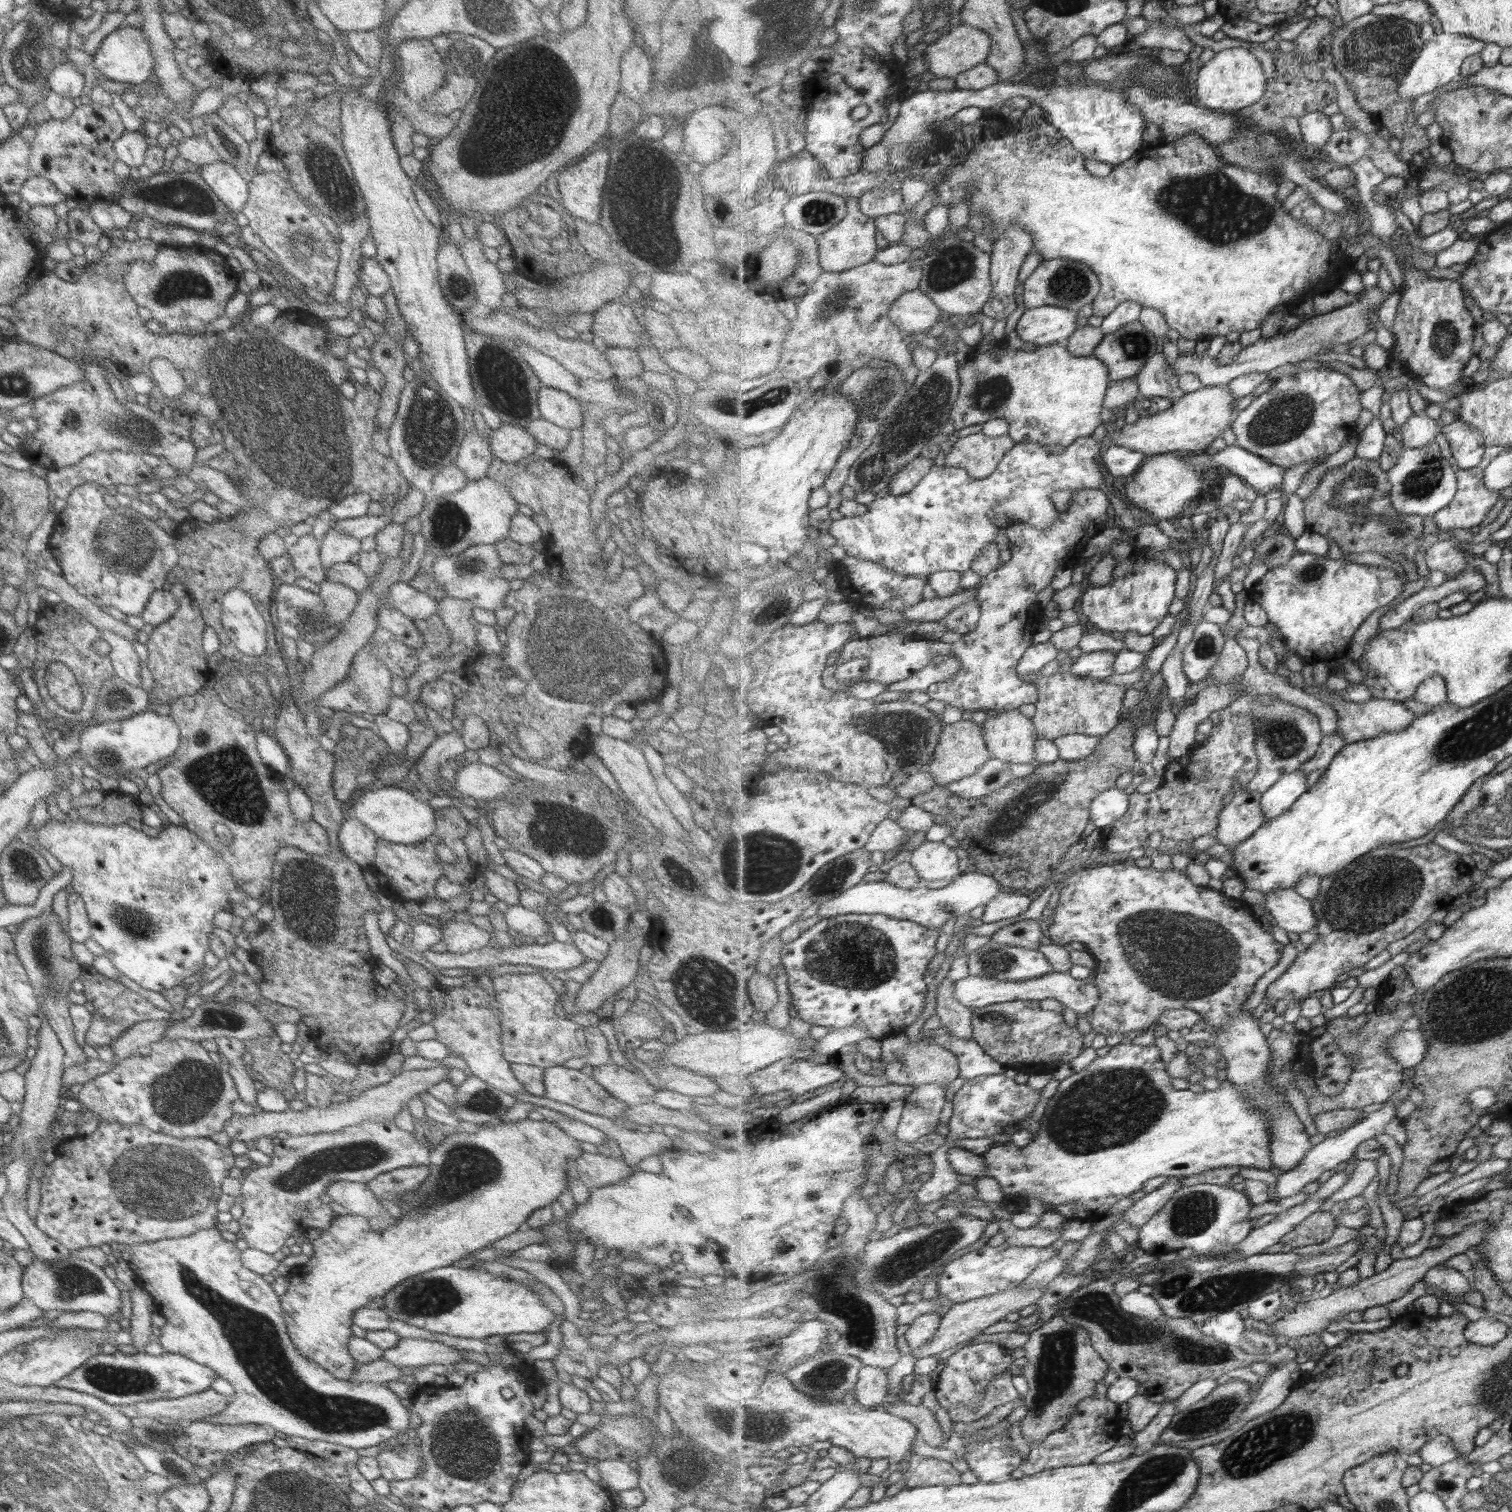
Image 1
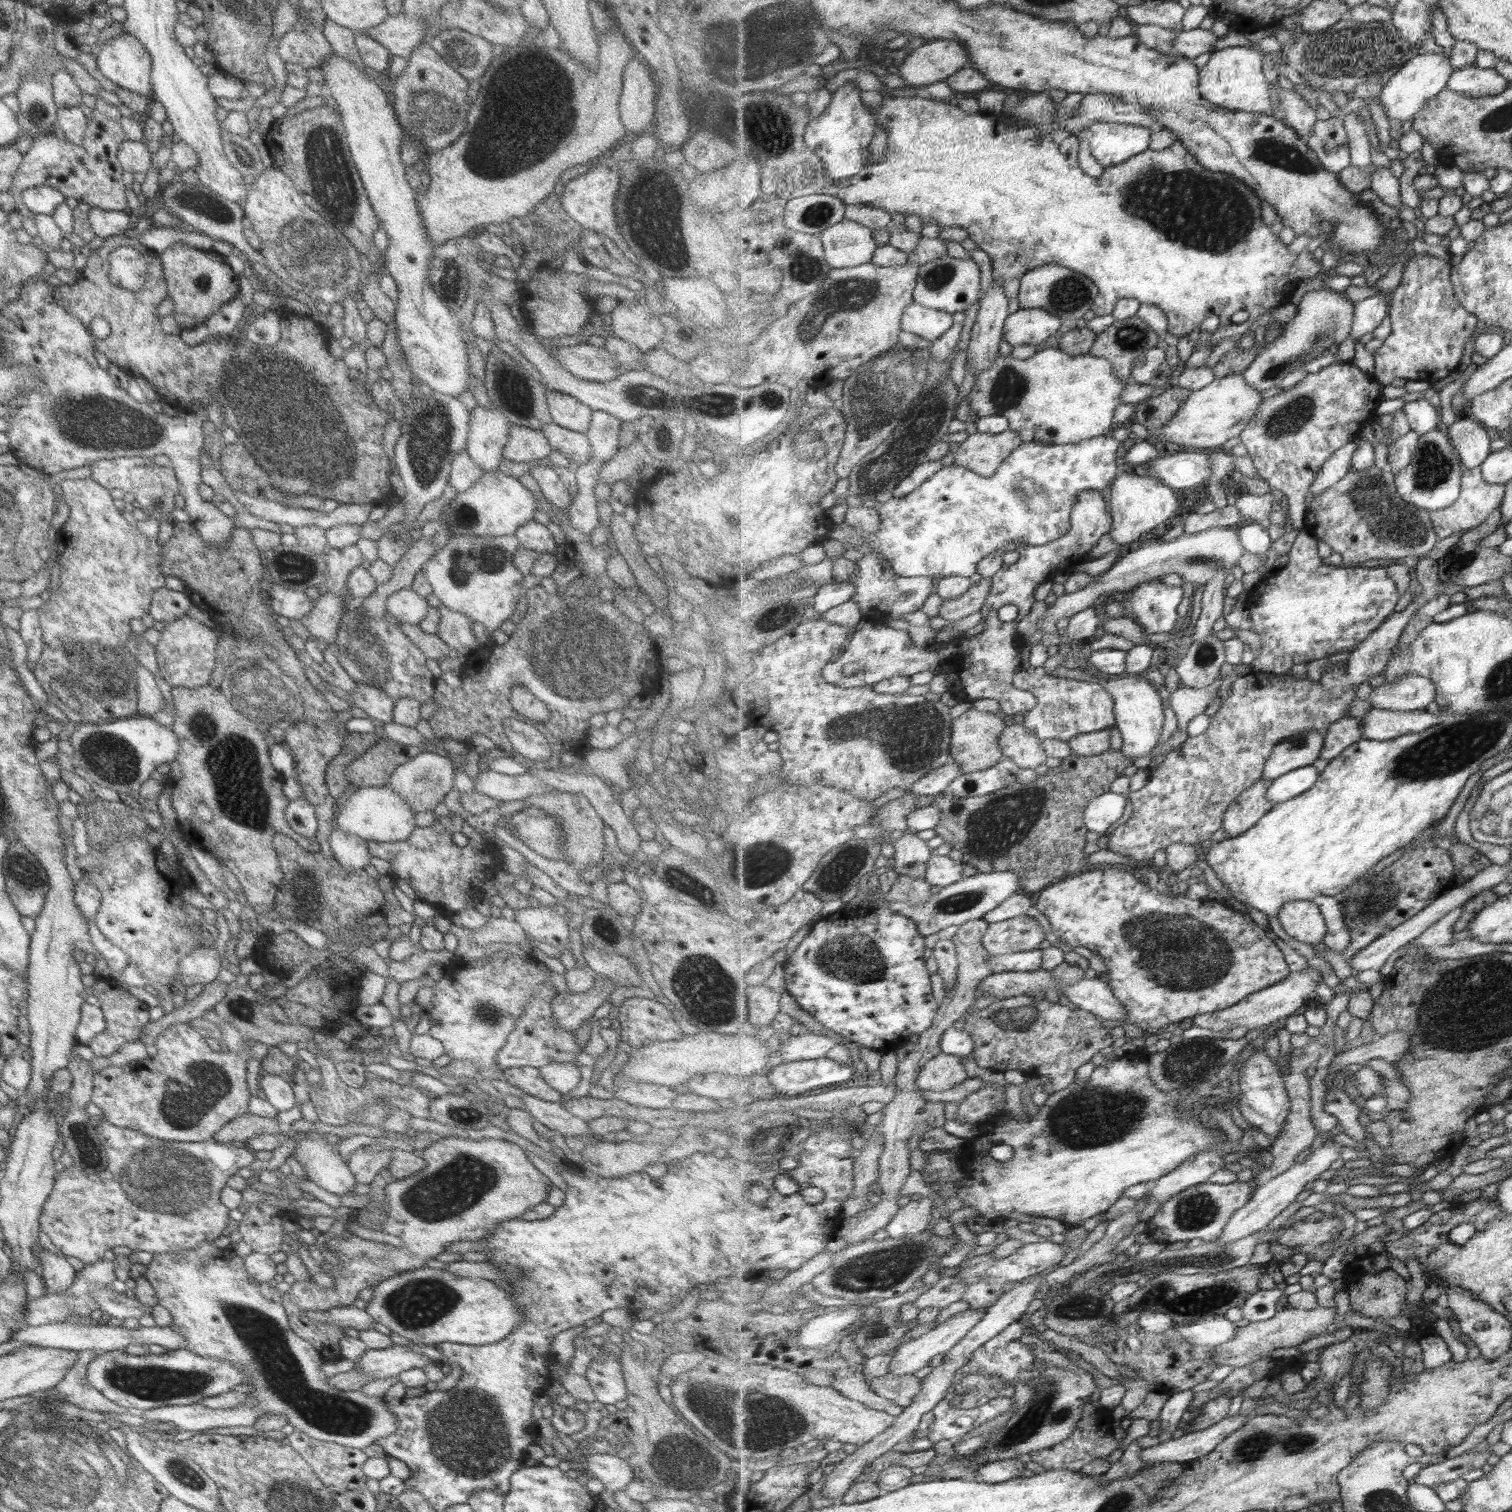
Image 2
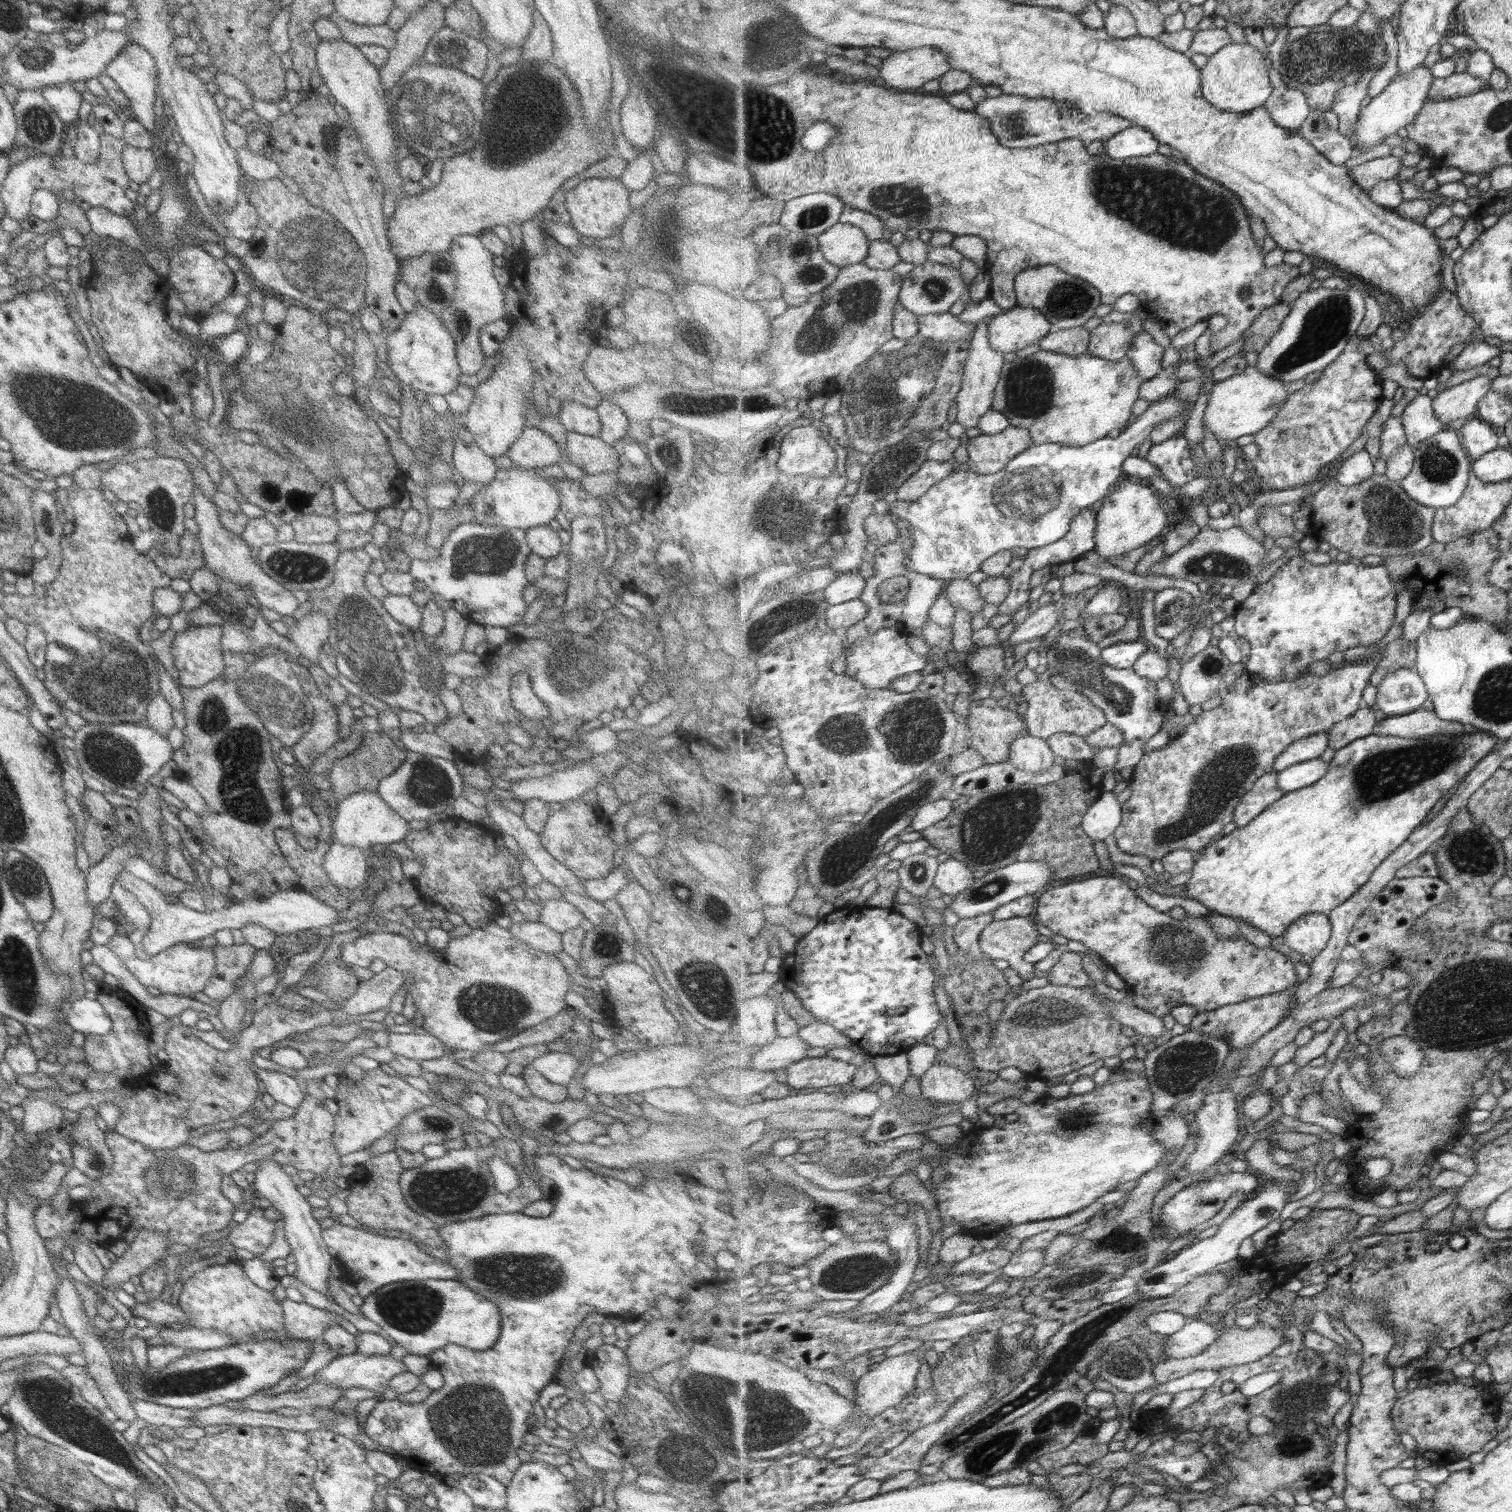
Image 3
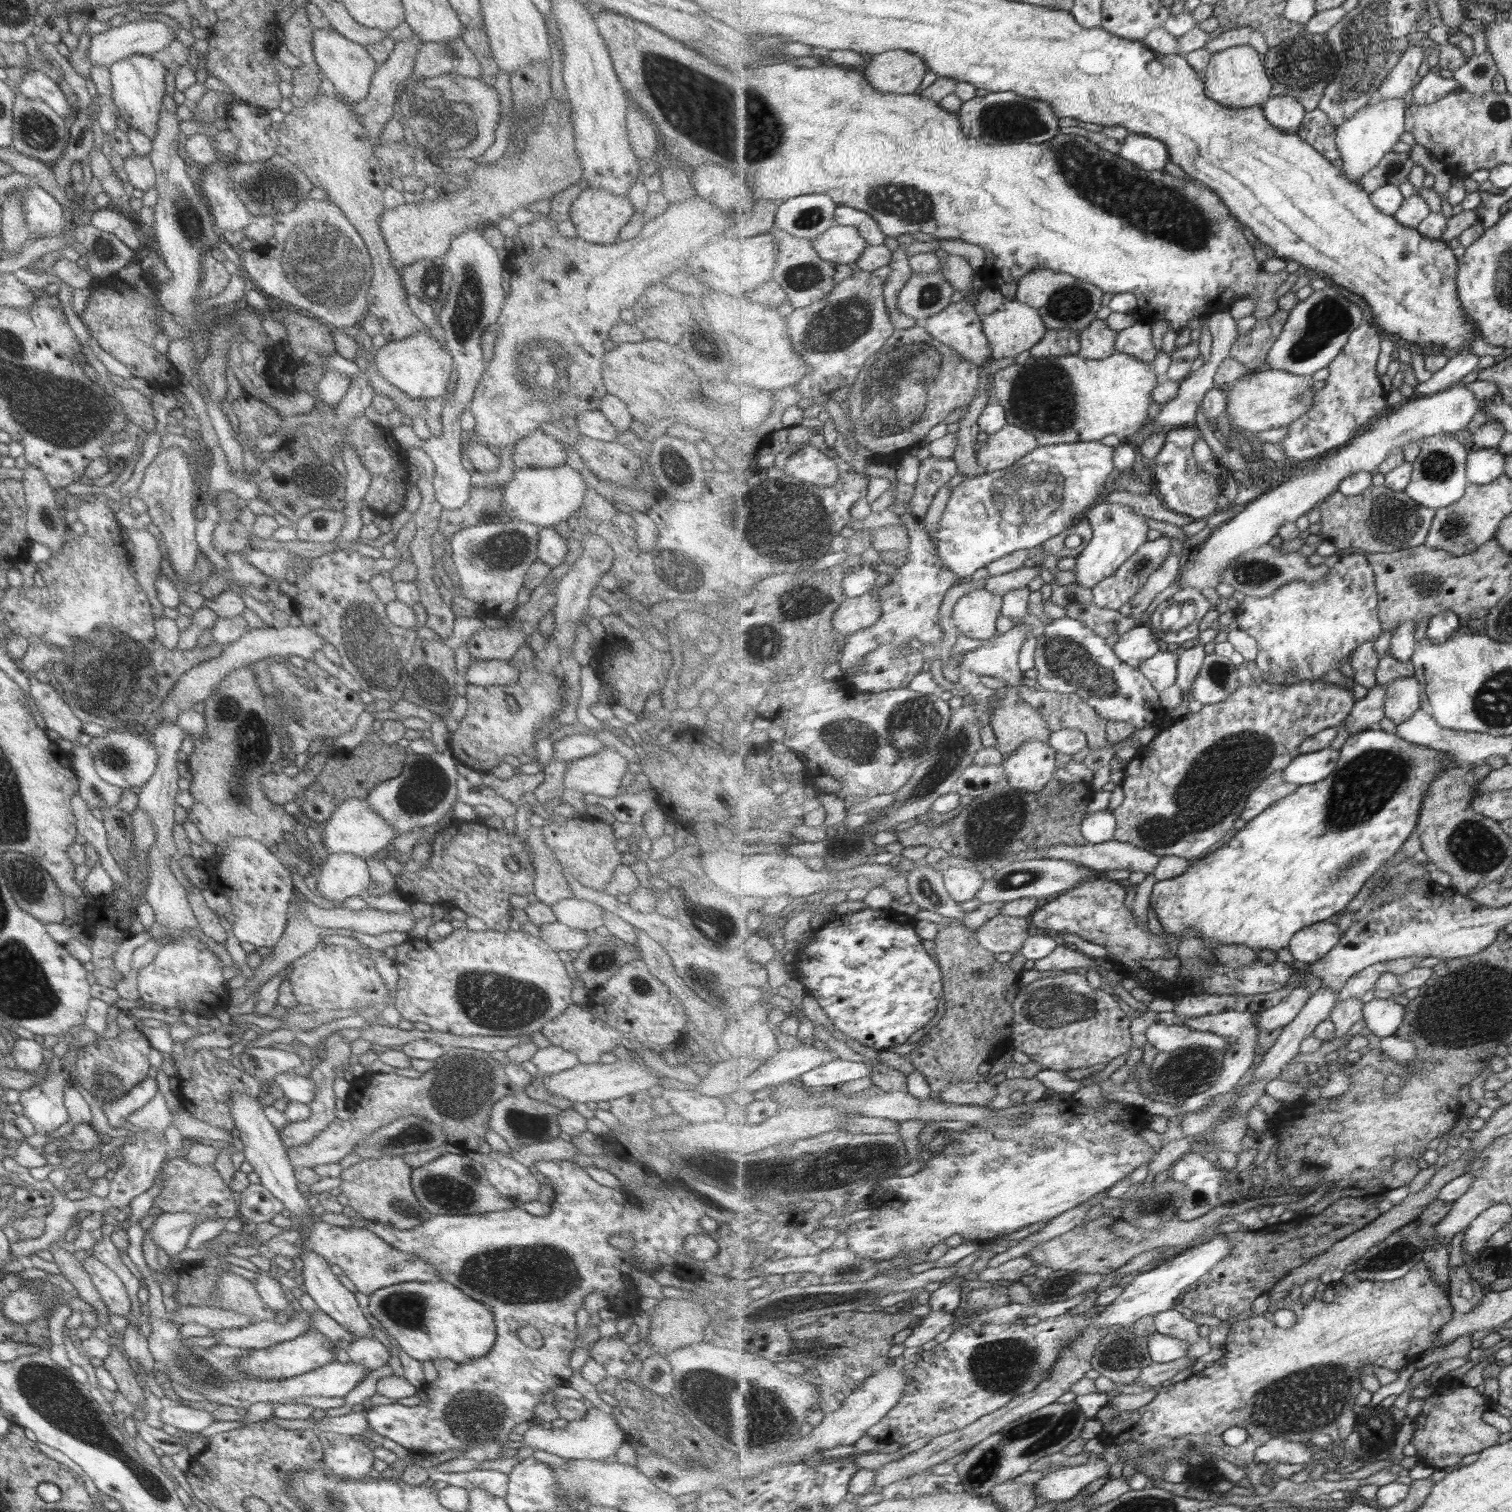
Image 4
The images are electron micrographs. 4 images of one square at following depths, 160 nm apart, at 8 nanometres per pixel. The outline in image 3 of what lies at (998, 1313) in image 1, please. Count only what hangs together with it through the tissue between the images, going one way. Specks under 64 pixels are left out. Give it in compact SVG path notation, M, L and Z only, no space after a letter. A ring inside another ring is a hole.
M926 1342L923 1347L911 1353L889 1357L874 1364L872 1370L857 1381L857 1398L854 1400L857 1404L857 1411L859 1411L857 1415L873 1418L905 1401L906 1397L916 1390L915 1384L919 1376L918 1370L921 1368L921 1358L924 1356L923 1352L930 1348L932 1348L931 1342Z

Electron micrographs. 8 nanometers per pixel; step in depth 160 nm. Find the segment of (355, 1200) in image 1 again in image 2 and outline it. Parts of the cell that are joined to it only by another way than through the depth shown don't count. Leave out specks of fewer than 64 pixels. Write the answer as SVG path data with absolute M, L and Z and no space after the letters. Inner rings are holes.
M315 1131L304 1132L303 1138L299 1142L295 1142L291 1158L296 1160L304 1170L306 1178L313 1184L323 1188L335 1196L352 1195L350 1188L356 1184L353 1175L349 1172L346 1162L338 1154L337 1148L327 1143L325 1139Z

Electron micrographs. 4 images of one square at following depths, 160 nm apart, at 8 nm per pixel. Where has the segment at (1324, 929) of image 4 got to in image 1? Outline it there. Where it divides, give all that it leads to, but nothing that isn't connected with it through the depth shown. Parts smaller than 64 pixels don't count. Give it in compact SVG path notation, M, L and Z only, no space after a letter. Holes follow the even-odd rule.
M1279 889L1265 895L1263 906L1285 932L1299 935L1304 932L1314 933L1317 929L1317 916L1313 914L1312 902L1294 889Z

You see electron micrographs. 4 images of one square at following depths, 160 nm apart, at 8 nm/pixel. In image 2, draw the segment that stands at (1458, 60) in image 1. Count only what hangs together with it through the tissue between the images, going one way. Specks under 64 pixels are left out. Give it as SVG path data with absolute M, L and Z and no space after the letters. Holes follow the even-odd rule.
M1421 54L1414 56L1402 66L1395 76L1391 77L1388 84L1380 96L1380 102L1384 106L1383 110L1389 120L1411 120L1417 113L1423 110L1427 103L1437 96L1442 90L1447 89L1448 80L1453 74L1454 68L1450 61L1450 56L1443 54Z

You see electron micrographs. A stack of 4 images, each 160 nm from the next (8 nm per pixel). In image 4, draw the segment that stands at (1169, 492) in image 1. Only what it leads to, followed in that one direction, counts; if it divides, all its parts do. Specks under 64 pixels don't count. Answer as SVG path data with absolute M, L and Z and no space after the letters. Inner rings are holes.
M1101 502L1090 509L1085 518L1090 521L1093 528L1094 537L1086 546L1084 551L1076 558L1076 567L1074 573L1076 584L1083 588L1095 588L1106 578L1112 577L1117 569L1129 560L1137 552L1141 545L1149 542L1147 532L1147 519L1141 514L1137 514L1129 506L1119 505L1117 503Z

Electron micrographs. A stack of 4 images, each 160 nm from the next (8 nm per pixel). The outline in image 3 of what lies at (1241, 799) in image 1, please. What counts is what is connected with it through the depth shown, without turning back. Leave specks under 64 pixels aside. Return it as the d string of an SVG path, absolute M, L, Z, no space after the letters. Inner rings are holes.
M1275 770L1262 776L1237 805L1237 810L1234 813L1234 822L1237 827L1247 826L1265 809L1280 801L1286 793L1286 790L1279 786L1278 773Z

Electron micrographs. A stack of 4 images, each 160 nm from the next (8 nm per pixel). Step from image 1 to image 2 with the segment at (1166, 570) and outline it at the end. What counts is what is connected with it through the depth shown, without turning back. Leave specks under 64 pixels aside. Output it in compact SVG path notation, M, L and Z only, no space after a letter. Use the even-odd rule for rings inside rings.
M1154 578L1149 582L1142 582L1137 586L1132 591L1131 598L1123 605L1109 596L1104 597L1101 605L1103 605L1103 610L1109 616L1112 616L1113 619L1131 617L1129 616L1129 612L1132 612L1147 632L1159 634L1173 632L1179 626L1177 623L1179 622L1177 608L1181 606L1181 602L1183 602L1183 598L1185 597L1181 586L1167 586L1161 583L1160 578Z

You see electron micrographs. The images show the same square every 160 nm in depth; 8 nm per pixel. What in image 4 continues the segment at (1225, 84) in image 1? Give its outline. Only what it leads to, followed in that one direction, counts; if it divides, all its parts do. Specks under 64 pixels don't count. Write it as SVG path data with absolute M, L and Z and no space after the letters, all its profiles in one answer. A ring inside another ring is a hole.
M1235 46L1215 53L1203 77L1209 98L1236 109L1262 106L1272 94L1273 83L1264 63L1264 55L1253 46Z

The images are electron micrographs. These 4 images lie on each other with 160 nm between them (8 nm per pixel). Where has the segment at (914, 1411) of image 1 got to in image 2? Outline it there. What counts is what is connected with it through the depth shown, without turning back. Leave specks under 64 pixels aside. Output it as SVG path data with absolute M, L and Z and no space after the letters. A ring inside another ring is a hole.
M864 1358L865 1362L853 1368L840 1369L837 1372L837 1380L833 1382L833 1389L840 1392L847 1398L864 1403L867 1407L879 1411L887 1412L892 1416L899 1417L905 1408L895 1404L891 1400L887 1400L877 1395L875 1391L870 1388L867 1379L863 1376L863 1369L868 1358Z

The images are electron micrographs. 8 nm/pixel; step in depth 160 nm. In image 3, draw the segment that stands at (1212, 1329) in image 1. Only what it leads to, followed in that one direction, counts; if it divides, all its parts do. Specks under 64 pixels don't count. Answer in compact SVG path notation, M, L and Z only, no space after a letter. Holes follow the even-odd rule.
M1189 1318L1181 1331L1167 1338L1165 1355L1169 1355L1171 1359L1198 1356L1210 1349L1211 1344L1217 1342L1222 1332L1222 1330L1217 1330L1213 1323Z

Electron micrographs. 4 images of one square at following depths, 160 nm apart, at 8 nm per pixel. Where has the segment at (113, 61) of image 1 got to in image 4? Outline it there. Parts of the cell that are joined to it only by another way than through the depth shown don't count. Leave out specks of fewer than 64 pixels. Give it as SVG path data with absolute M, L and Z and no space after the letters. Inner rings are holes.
M133 55L108 66L110 74L110 96L108 102L116 106L116 118L121 118L129 129L136 130L152 139L156 133L159 111L162 108L161 98L165 93L165 67L149 55Z

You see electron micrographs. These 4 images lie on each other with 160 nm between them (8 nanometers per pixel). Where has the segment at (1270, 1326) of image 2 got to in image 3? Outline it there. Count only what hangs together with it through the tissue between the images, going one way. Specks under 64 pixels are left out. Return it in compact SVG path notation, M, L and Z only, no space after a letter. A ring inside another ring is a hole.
M1261 1322L1257 1323L1249 1330L1241 1329L1231 1324L1231 1327L1228 1327L1227 1330L1222 1332L1217 1342L1213 1342L1210 1349L1202 1354L1190 1358L1171 1359L1167 1360L1167 1362L1161 1362L1161 1364L1155 1365L1153 1370L1155 1381L1157 1381L1158 1385L1167 1384L1167 1382L1183 1378L1201 1370L1219 1371L1221 1368L1243 1366L1243 1364L1259 1361L1261 1358L1273 1354L1273 1352L1285 1342L1285 1336L1283 1336L1285 1331L1285 1328L1280 1324L1273 1329L1264 1322Z

